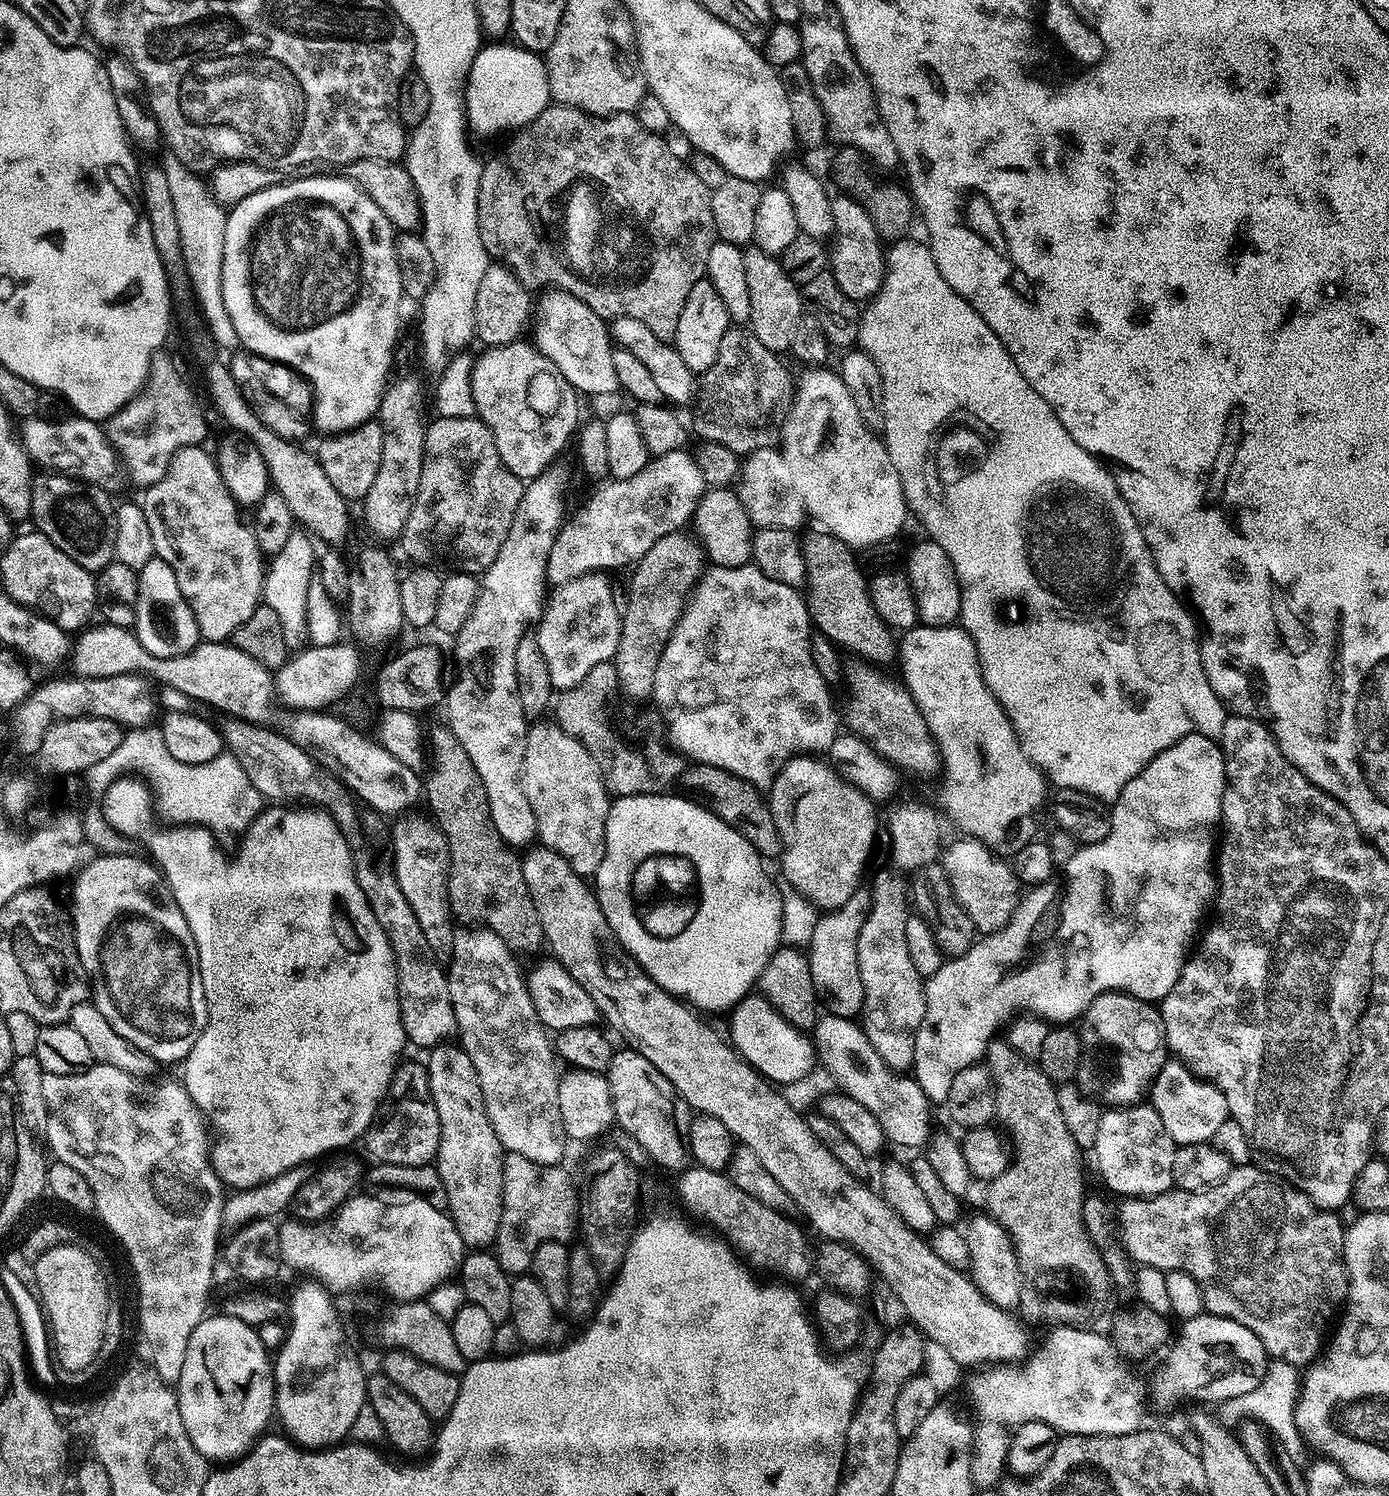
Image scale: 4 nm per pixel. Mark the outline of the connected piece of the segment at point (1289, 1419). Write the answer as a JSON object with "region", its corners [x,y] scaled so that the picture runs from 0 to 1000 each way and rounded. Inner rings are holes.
{"region":[[[916,909],[909,924],[906,924],[906,926],[903,926],[903,929],[894,932],[891,934],[880,936],[880,942],[881,941],[882,947],[880,949],[884,951],[887,951],[886,949],[894,949],[893,951],[898,950],[906,952],[916,961],[919,959],[922,962],[922,967],[929,973],[933,973],[936,970],[940,970],[940,968],[933,953],[933,934],[935,932],[937,924],[937,920],[934,912],[927,912],[922,909]]]}

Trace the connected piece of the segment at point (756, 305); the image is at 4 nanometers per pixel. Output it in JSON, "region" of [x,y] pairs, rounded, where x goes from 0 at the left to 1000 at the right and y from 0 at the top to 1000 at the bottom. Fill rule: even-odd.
{"region":[[[539,164],[535,166],[534,175],[537,177],[537,192],[540,193],[540,221],[551,231],[559,237],[568,235],[572,229],[572,221],[580,211],[580,204],[577,193],[567,185],[559,172],[551,170],[548,166]]]}

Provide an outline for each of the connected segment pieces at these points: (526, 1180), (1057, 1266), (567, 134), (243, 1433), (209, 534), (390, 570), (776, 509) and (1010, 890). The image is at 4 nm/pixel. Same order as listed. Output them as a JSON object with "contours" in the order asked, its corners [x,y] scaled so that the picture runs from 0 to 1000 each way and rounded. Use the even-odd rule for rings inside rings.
{"contours":[[[[365,771],[361,779],[361,814],[359,820],[359,825],[357,826],[357,831],[356,832],[356,838],[359,841],[359,844],[361,846],[361,849],[366,852],[377,852],[383,847],[383,842],[384,841],[384,836],[387,836],[387,833],[390,833],[393,830],[404,830],[411,830],[411,826],[413,827],[416,824],[416,814],[418,812],[418,801],[416,799],[416,791],[412,789],[410,784],[403,778],[388,778],[387,777],[382,777],[382,774],[376,774],[376,771]]],[[[723,694],[715,695],[711,699],[710,713],[713,717],[714,725],[717,727],[717,749],[724,759],[726,756],[728,775],[724,783],[719,785],[719,787],[711,789],[710,810],[726,823],[731,836],[734,850],[734,879],[741,886],[788,886],[786,884],[794,878],[795,874],[798,872],[801,856],[798,854],[798,846],[793,837],[792,840],[788,830],[786,830],[788,828],[780,817],[782,797],[780,783],[778,781],[779,768],[773,763],[770,755],[767,755],[767,747],[765,747],[765,742],[762,742],[761,725],[741,707],[730,703]]],[[[398,69],[369,91],[371,92],[352,110],[351,108],[346,113],[344,156],[352,172],[366,178],[381,194],[389,194],[392,191],[404,193],[405,195],[413,197],[422,202],[428,210],[436,213],[459,213],[459,215],[464,216],[471,223],[471,226],[479,229],[486,228],[488,210],[490,209],[490,205],[494,205],[494,199],[497,197],[497,194],[500,194],[500,189],[508,186],[511,167],[517,160],[514,151],[513,126],[505,124],[503,116],[500,116],[500,114],[493,108],[492,110],[481,100],[479,92],[476,89],[465,87],[465,84],[459,82],[457,76],[446,75],[441,78],[426,78],[424,75]]],[[[148,879],[137,892],[137,900],[134,900],[134,909],[125,930],[134,959],[150,977],[172,976],[197,949],[199,920],[194,902],[189,900],[186,890],[171,884],[171,881]]],[[[143,297],[129,299],[120,317],[103,327],[102,339],[108,351],[108,358],[111,360],[112,372],[125,381],[128,394],[131,394],[131,400],[134,400],[143,416],[145,428],[164,429],[171,418],[174,418],[174,416],[177,416],[177,413],[180,413],[180,410],[183,410],[184,406],[189,403],[192,374],[181,352],[173,348],[174,340],[166,328],[163,328],[163,322],[160,322],[153,303],[148,300]]],[[[262,366],[252,386],[249,404],[249,420],[253,422],[253,427],[269,428],[271,430],[276,430],[287,424],[292,419],[289,410],[289,402],[287,400],[287,392],[289,383],[285,382],[285,377],[274,366]]],[[[557,298],[538,303],[532,313],[531,323],[528,328],[544,353],[573,354],[575,354],[575,350],[580,348],[579,336],[575,330],[575,325],[572,325],[572,320],[566,312],[566,306],[561,299]]],[[[690,560],[686,564],[680,564],[675,577],[684,587],[687,600],[697,609],[703,624],[717,623],[730,611],[734,603],[736,592],[725,574],[719,574],[708,564],[699,560]]]]}

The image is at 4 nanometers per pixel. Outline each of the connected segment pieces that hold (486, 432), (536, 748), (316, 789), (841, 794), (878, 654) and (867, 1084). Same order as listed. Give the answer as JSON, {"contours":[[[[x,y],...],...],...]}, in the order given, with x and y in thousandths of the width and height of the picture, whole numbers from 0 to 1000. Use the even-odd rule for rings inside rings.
{"contours":[[[[316,279],[312,281],[305,287],[305,308],[301,330],[298,333],[295,346],[292,346],[287,359],[287,364],[291,366],[292,371],[299,374],[297,375],[300,378],[310,378],[312,372],[332,382],[348,384],[356,373],[359,373],[359,368],[361,368],[361,362],[364,362],[367,357],[379,324],[363,311],[353,287],[346,281],[341,279]]],[[[386,483],[380,487],[379,501],[376,509],[374,525],[382,535],[382,541],[384,541],[384,549],[388,564],[399,568],[410,576],[410,579],[417,586],[428,586],[431,579],[433,579],[435,573],[435,561],[436,560],[436,547],[439,539],[439,530],[435,527],[433,517],[425,507],[422,499],[416,493],[410,493],[400,483]]],[[[164,479],[159,481],[157,486],[159,492],[161,493],[161,499],[166,503],[167,506],[171,509],[171,512],[174,512],[174,515],[177,515],[177,520],[180,520],[180,523],[193,536],[224,536],[225,538],[230,539],[233,542],[238,545],[240,549],[245,553],[245,557],[251,561],[256,563],[261,555],[258,547],[256,547],[256,540],[253,538],[255,535],[254,531],[248,527],[247,523],[236,521],[235,519],[230,516],[230,513],[224,508],[225,506],[222,505],[220,501],[214,499],[204,489],[198,489],[197,487],[193,487],[190,484],[181,484],[179,481],[172,481],[170,479]]],[[[582,504],[578,505],[571,505],[569,508],[567,508],[564,510],[564,514],[559,518],[559,522],[556,523],[554,531],[552,533],[552,535],[556,540],[557,549],[560,552],[560,557],[564,564],[564,569],[563,570],[563,576],[564,575],[564,583],[563,583],[564,588],[567,588],[569,592],[572,592],[572,595],[582,601],[588,608],[598,608],[606,606],[609,602],[615,598],[616,594],[618,593],[622,588],[622,580],[625,578],[625,572],[627,571],[628,564],[631,561],[631,538],[622,530],[622,529],[621,529],[621,527],[616,527],[611,521],[608,521],[598,510],[594,509],[594,511],[593,511],[590,508],[593,507],[585,507]]],[[[587,354],[577,361],[579,368],[579,389],[582,414],[587,422],[595,424],[605,434],[612,433],[617,439],[631,445],[639,445],[647,439],[643,420],[632,413],[625,396],[626,386],[617,370],[595,354]]],[[[591,678],[586,688],[586,706],[590,713],[591,711],[602,721],[601,727],[604,729],[623,739],[623,742],[632,747],[632,753],[635,753],[640,765],[649,765],[651,767],[662,769],[669,764],[668,750],[671,746],[668,732],[656,719],[642,716],[632,707],[632,702],[626,699],[626,694],[623,694],[621,686],[616,681]]]]}

